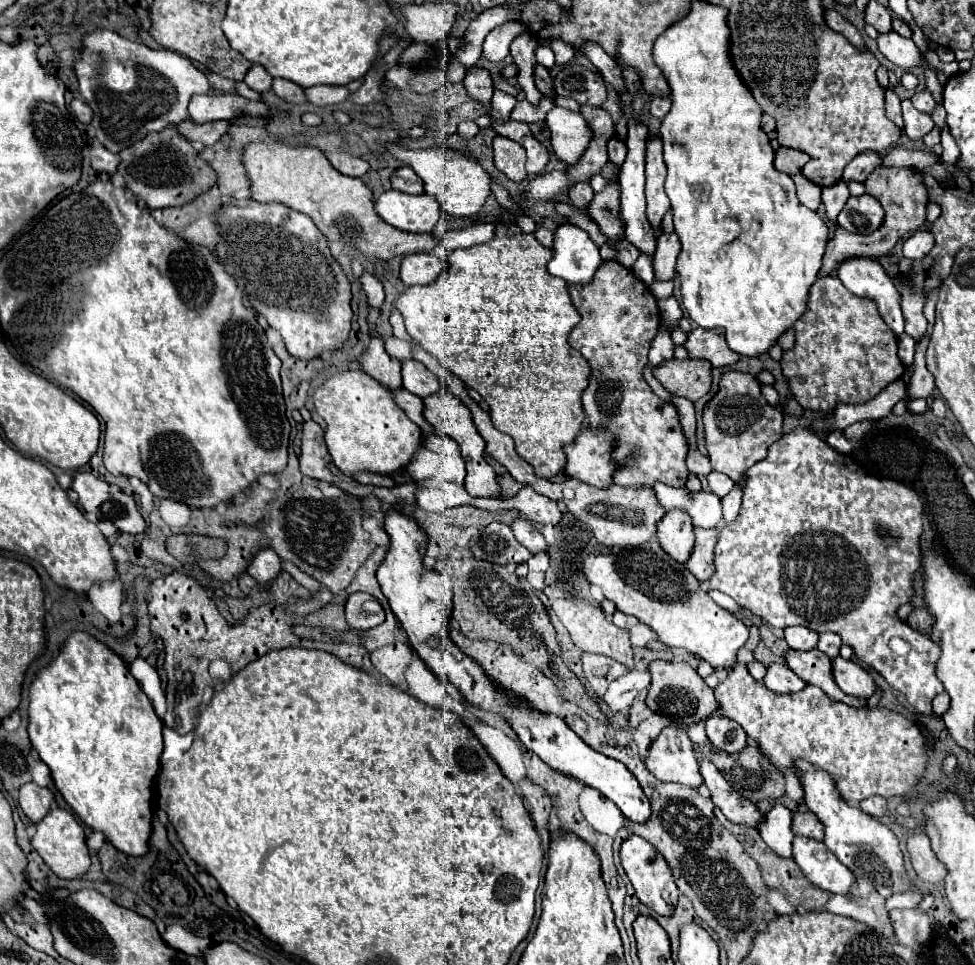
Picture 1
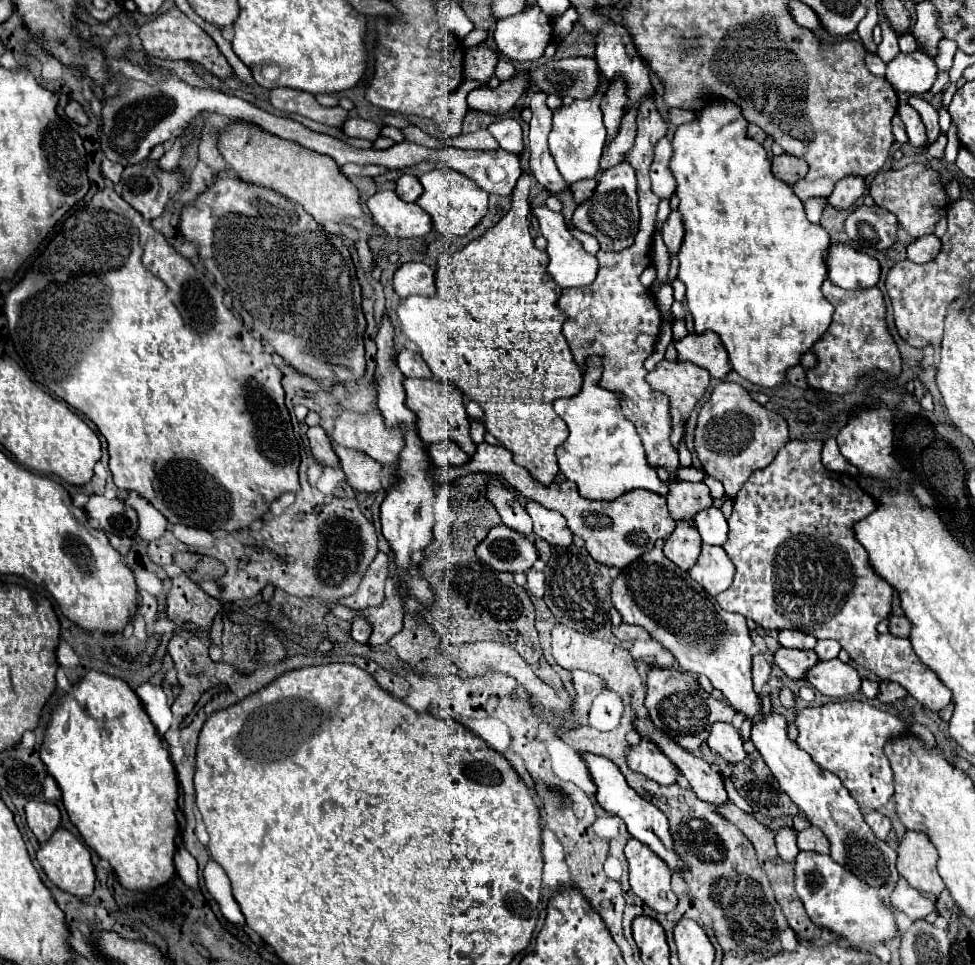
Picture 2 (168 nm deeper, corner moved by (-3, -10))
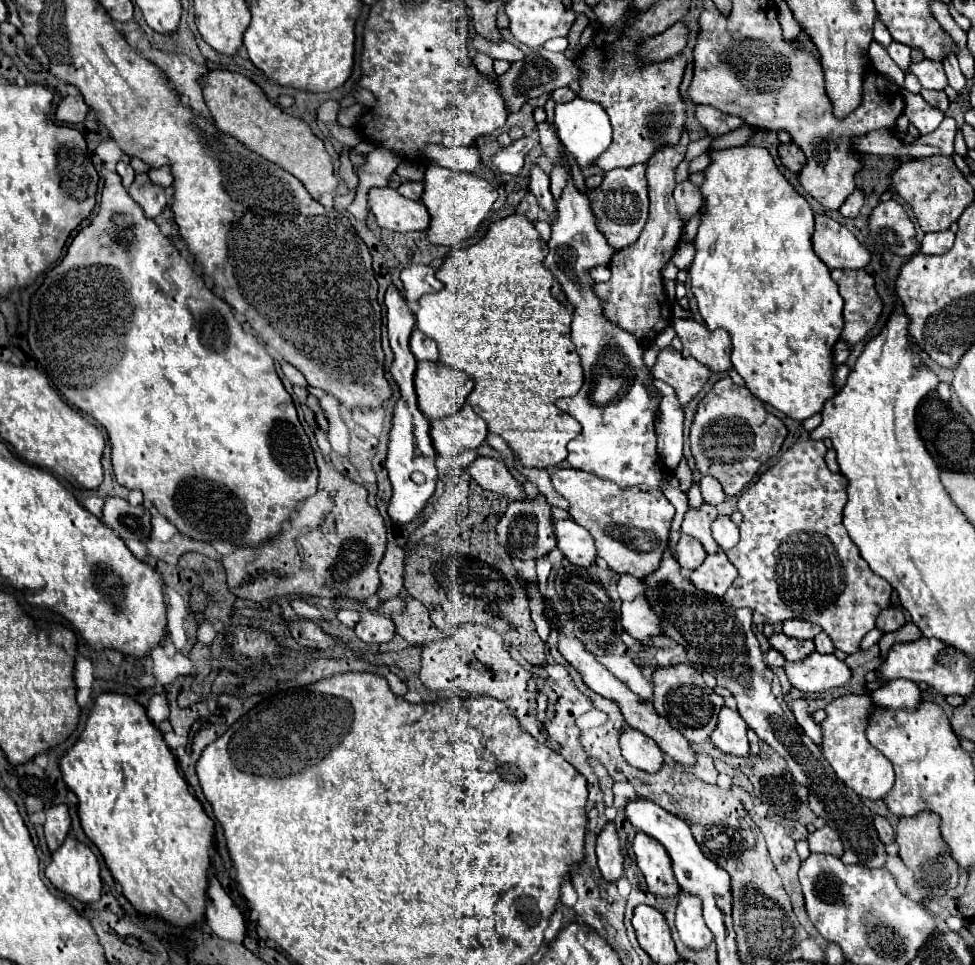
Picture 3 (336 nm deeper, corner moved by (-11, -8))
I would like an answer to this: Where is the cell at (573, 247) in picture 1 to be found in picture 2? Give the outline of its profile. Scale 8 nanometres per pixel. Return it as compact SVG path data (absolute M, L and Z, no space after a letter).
M532 205L532 215L538 219L540 231L548 241L548 245L546 245L546 253L550 255L548 273L554 277L554 281L560 287L586 287L586 285L590 285L596 279L598 261L590 253L586 253L584 247L580 247L580 243L576 243L576 239L570 235L562 213L550 211L546 205Z

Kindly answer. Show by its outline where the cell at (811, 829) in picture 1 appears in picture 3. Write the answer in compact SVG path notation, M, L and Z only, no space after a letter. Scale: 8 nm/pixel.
M824 825L822 829L816 829L814 833L810 833L808 843L810 843L812 853L830 853L830 855L836 855L836 857L842 855L840 835L834 829L830 829L828 825Z

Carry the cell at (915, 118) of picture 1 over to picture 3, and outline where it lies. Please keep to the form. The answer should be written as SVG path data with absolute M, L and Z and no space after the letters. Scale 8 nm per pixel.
M902 89L904 95L904 115L908 115L910 123L922 133L932 133L944 119L944 113L932 105L928 105L922 95L914 95Z

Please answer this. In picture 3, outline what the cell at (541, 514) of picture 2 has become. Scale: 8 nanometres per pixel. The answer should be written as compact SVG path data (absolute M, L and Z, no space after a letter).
M554 519L552 525L562 555L568 557L576 567L590 567L596 559L596 547L590 533L572 519Z

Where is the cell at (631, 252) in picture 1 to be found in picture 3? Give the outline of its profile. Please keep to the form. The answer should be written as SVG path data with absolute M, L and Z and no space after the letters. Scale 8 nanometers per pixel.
M632 165L626 169L612 169L604 175L604 181L594 191L588 191L590 209L596 217L596 227L604 237L608 237L608 243L614 249L624 249L632 243L636 243L636 237L640 237L642 227L648 219L648 191L646 191L646 177L644 177L644 165Z

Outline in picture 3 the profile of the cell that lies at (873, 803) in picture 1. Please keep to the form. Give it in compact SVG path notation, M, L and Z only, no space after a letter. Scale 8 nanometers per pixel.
M876 815L876 817L874 817L874 827L876 827L880 839L882 839L886 845L894 841L894 829L892 829L892 825L886 821L886 817Z

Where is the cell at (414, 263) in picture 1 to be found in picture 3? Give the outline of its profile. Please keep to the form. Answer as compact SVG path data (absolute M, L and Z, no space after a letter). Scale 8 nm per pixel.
M408 263L402 267L400 279L404 283L404 297L410 301L416 301L426 293L442 289L442 283L436 279L436 271L430 265Z

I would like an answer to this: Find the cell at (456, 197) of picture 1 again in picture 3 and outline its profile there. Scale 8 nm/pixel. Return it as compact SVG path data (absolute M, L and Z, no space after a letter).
M428 167L424 177L424 193L422 203L430 213L430 227L428 239L436 245L456 245L476 233L480 223L492 211L492 203L496 201L498 193L486 179L466 173L466 171L452 171L446 167Z

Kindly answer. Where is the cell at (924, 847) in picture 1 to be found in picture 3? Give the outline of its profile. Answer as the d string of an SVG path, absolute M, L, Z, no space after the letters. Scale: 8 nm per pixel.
M918 813L914 817L902 817L896 827L896 843L900 847L900 859L914 873L916 883L924 889L926 895L940 897L956 887L958 865L950 857L950 849L940 837L940 817L936 817L936 813Z

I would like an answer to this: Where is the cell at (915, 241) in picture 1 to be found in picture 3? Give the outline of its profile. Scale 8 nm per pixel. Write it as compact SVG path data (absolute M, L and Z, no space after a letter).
M938 231L938 233L926 233L922 239L922 253L924 255L942 255L950 251L954 243L954 233L952 231Z

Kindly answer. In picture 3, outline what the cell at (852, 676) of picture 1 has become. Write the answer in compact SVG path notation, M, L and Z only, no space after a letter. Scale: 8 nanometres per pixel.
M818 651L798 663L786 663L784 669L790 683L806 693L842 687L852 677L852 671L844 661L836 655L820 655Z

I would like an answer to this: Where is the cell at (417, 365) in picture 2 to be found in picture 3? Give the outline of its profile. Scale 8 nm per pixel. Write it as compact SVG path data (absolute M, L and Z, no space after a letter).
M420 331L412 333L412 337L410 337L410 351L414 353L416 361L432 361L432 363L438 361L438 347L436 347L436 343L430 337L426 337L424 333L420 333Z

